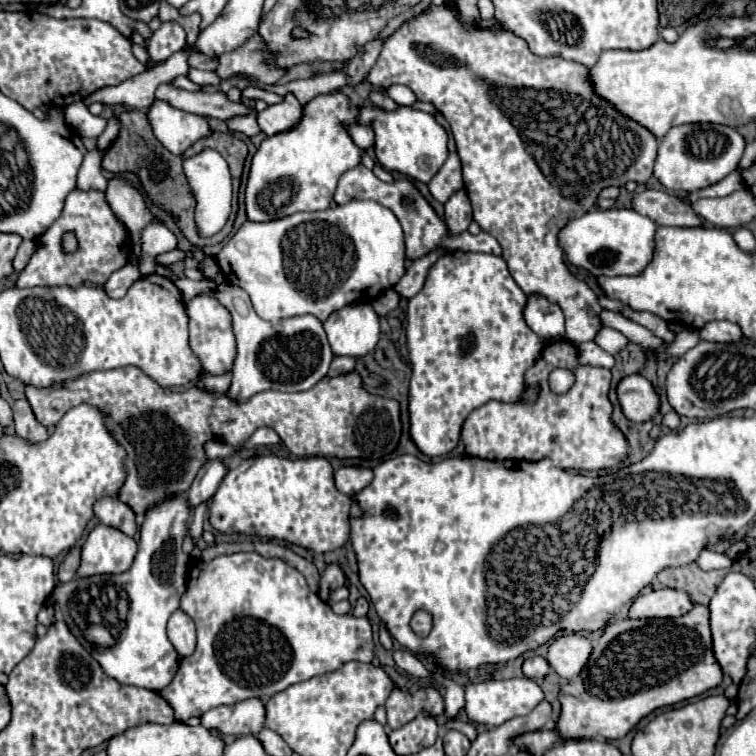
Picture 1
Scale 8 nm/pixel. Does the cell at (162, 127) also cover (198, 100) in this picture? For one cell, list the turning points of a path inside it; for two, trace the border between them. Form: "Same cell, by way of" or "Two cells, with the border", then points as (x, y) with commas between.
Two cells, with the border (157, 99), (166, 101), (175, 109), (207, 118)

